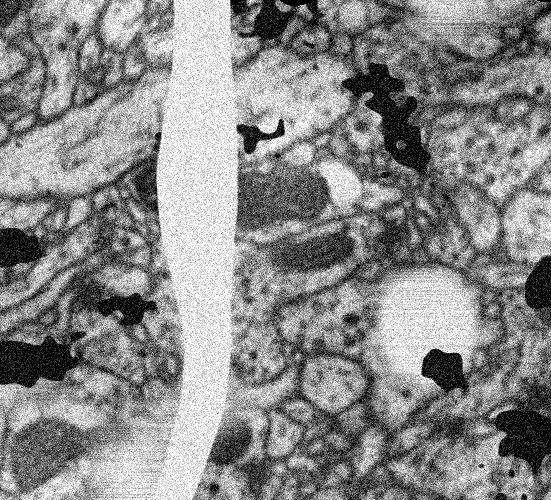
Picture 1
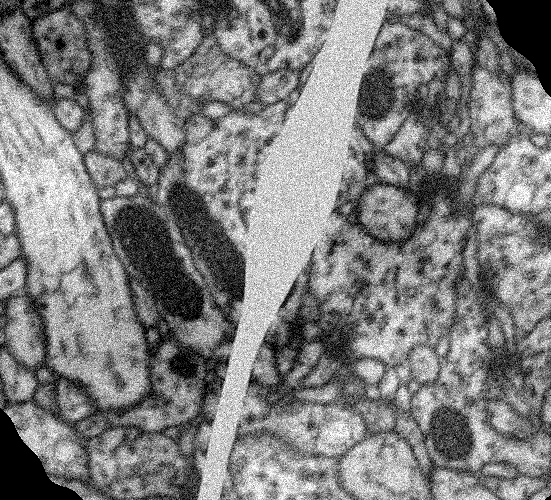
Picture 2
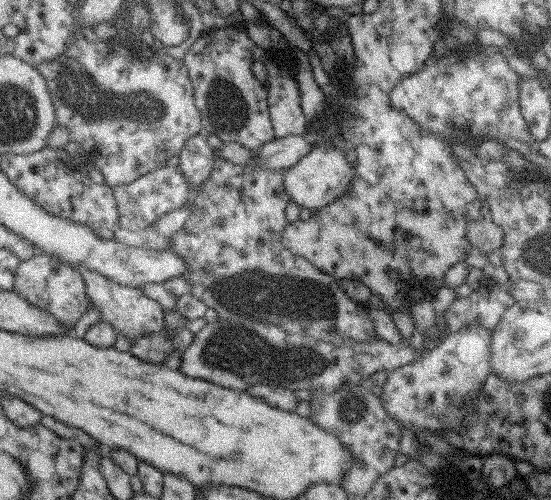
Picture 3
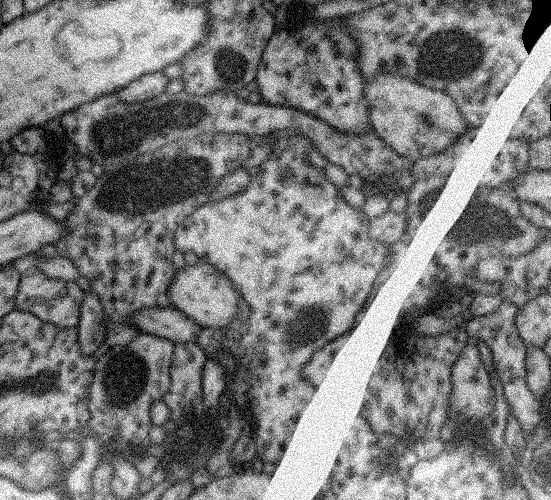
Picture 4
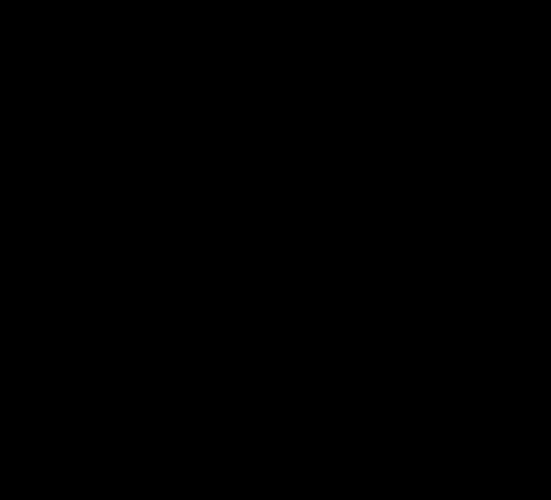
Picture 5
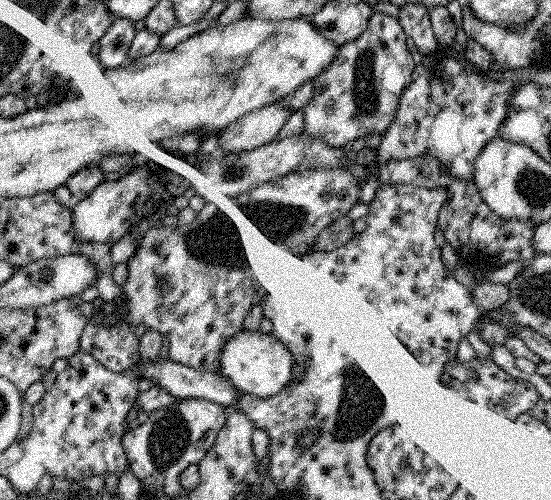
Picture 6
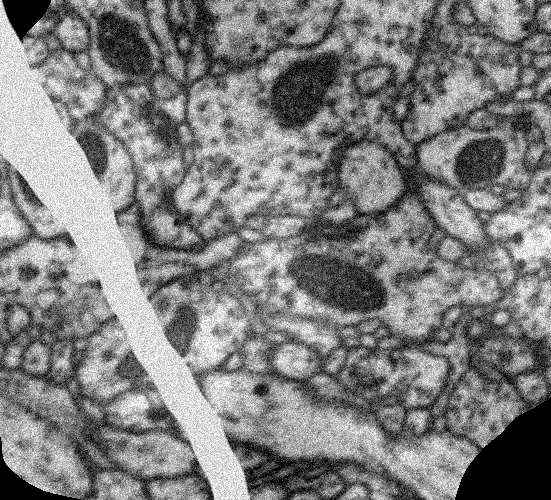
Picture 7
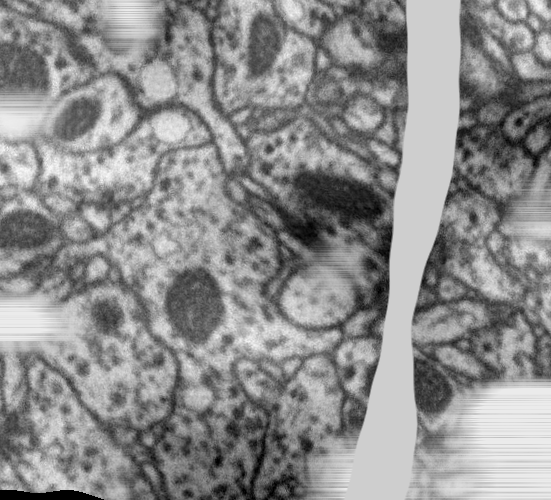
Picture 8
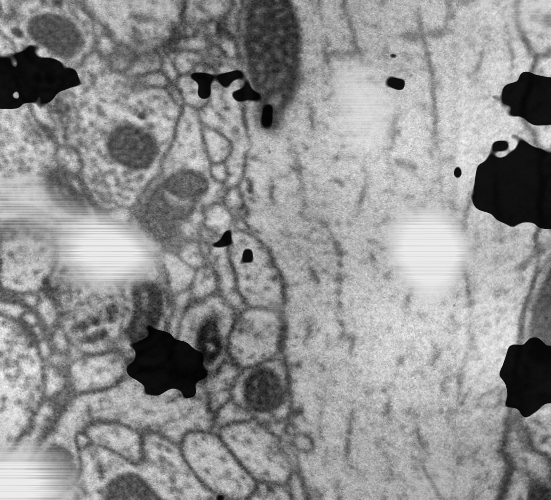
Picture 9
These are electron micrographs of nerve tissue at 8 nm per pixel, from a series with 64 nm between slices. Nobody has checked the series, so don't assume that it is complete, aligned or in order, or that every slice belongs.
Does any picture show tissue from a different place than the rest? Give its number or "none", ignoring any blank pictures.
9

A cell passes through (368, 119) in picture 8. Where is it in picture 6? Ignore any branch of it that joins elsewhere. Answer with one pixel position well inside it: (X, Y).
(263, 127)

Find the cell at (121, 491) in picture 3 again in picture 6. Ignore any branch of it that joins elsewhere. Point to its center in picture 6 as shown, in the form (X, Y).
(115, 42)

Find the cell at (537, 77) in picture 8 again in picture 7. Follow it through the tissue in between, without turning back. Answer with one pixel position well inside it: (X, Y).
(383, 493)

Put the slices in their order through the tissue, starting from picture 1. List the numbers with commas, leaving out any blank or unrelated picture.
1, 2, 3, 4, 6, 7, 8

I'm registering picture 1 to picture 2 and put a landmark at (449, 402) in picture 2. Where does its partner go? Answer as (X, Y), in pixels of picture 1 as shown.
(534, 326)

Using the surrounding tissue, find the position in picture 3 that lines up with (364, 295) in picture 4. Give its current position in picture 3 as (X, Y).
(460, 174)

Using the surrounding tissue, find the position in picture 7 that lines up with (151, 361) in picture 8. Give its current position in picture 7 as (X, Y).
(297, 30)

